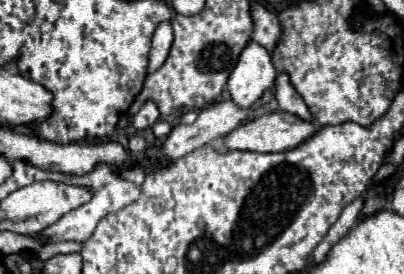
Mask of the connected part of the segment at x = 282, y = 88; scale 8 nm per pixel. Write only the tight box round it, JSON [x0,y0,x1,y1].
[275,74,315,122]

